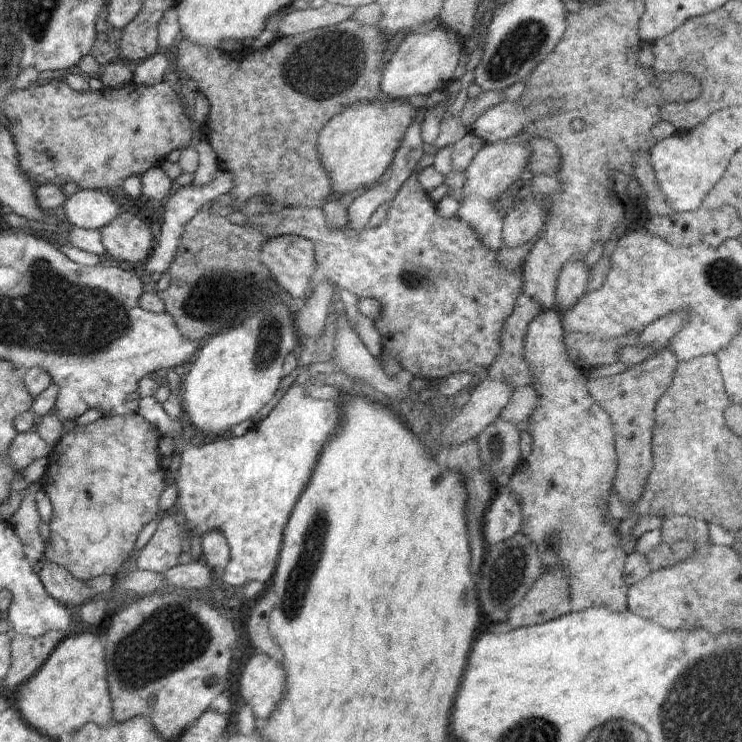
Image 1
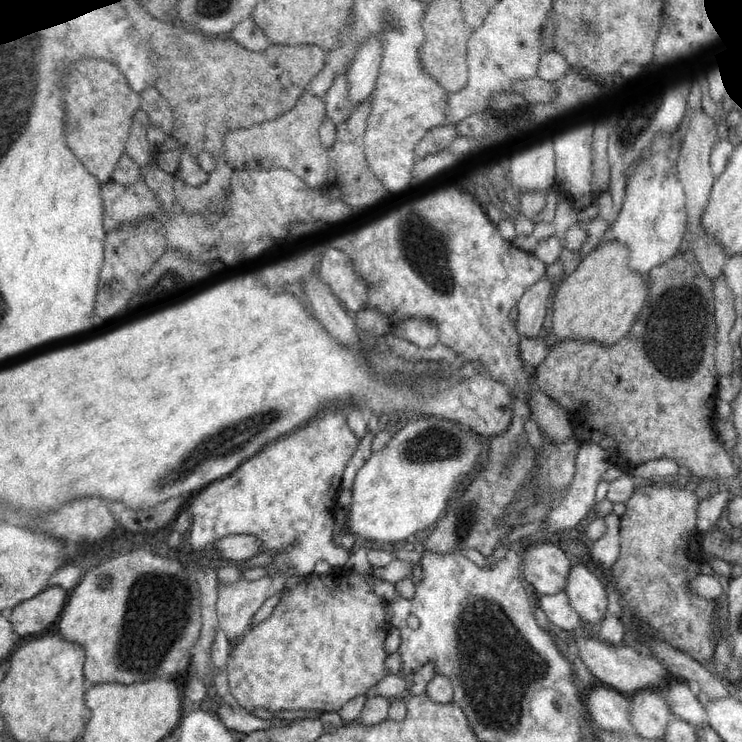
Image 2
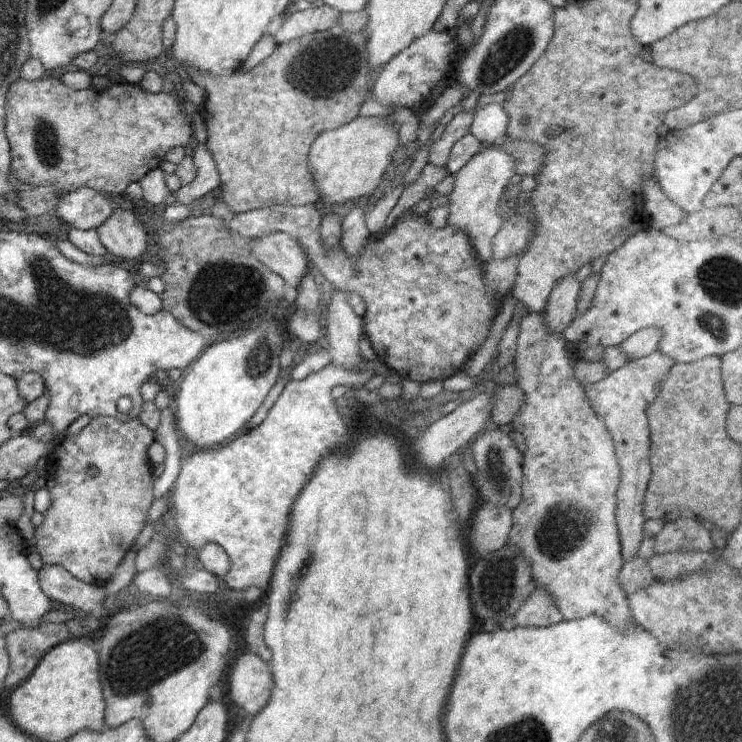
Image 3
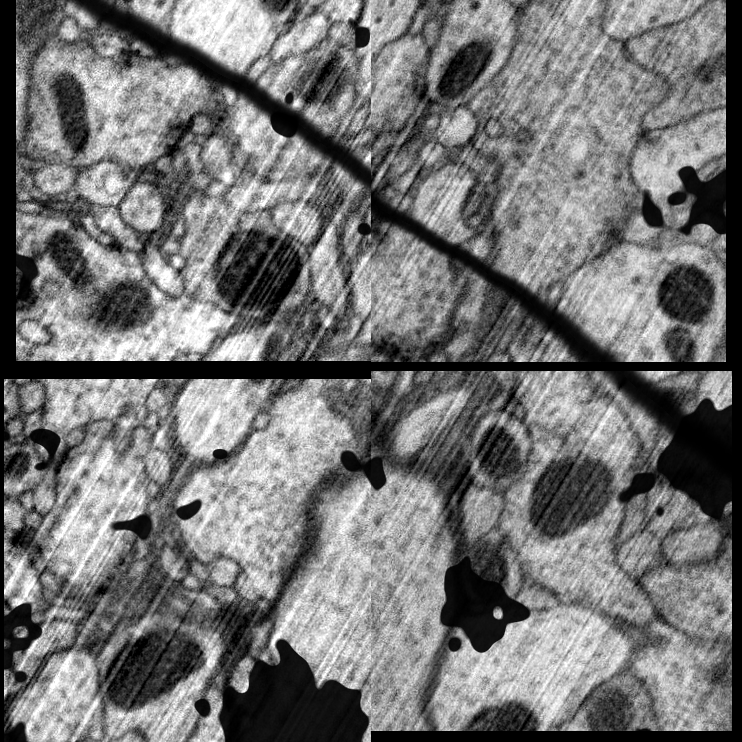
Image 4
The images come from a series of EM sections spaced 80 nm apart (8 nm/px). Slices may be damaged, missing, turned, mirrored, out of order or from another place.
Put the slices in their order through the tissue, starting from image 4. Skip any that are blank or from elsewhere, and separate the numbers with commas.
4, 3, 1, 2

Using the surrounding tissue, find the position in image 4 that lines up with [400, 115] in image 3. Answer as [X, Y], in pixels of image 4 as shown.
[371, 124]

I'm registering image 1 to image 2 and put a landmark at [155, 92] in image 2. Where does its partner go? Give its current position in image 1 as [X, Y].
[702, 521]

